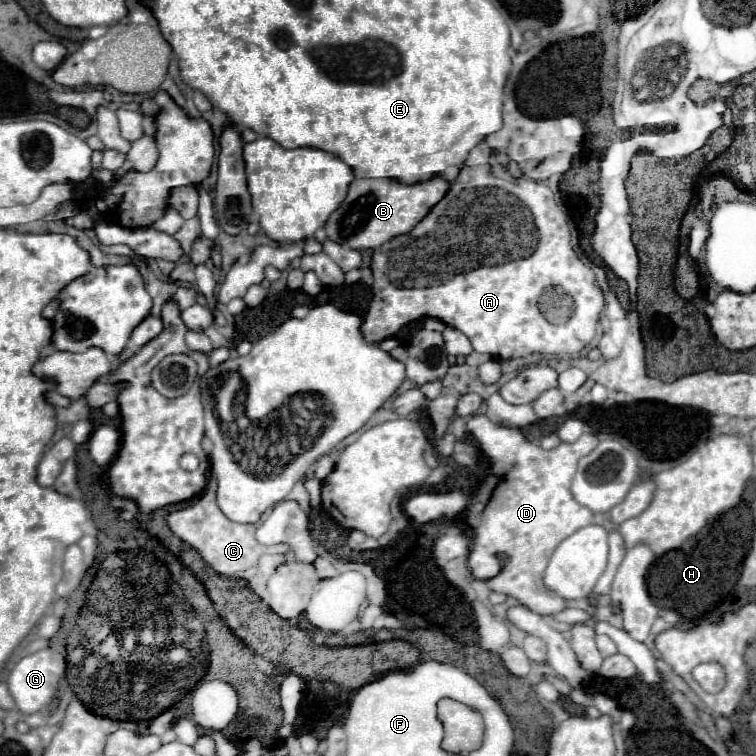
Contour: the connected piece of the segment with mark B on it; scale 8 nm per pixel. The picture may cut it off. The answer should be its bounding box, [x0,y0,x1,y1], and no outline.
[326,175,450,249]

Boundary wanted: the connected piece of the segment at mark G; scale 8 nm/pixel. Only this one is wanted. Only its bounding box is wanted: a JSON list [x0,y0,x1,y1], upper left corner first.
[8,647,66,713]

